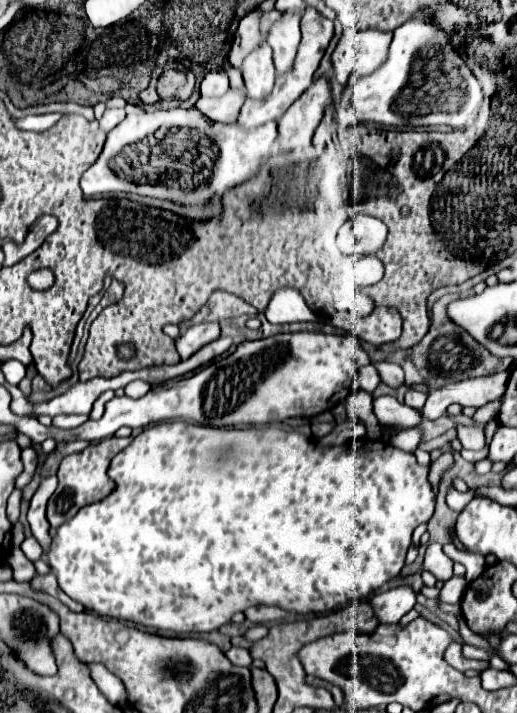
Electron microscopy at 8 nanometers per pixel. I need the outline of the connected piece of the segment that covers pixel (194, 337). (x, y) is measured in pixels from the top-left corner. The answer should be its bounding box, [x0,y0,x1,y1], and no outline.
[176,322,220,360]

